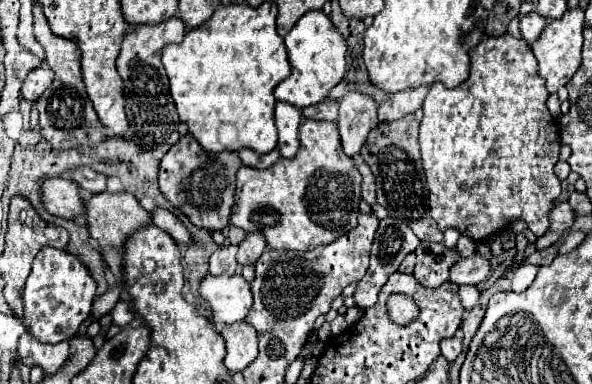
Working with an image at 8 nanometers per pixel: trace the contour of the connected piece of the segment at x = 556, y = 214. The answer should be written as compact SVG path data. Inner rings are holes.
M559 202L559 204L551 210L549 218L551 218L551 228L549 228L547 234L541 236L541 238L537 240L537 244L535 244L539 250L549 248L551 244L555 244L555 242L573 226L573 222L575 222L575 212L573 212L573 208L569 206L569 202Z

